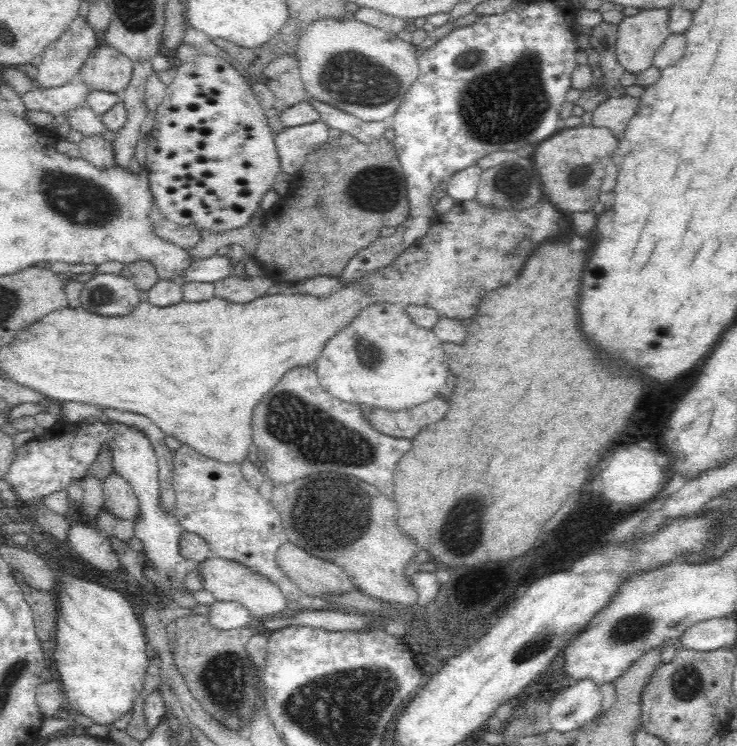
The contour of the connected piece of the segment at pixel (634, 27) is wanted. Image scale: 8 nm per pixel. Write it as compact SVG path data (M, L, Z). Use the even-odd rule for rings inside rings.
M656 8L656 10L642 10L636 16L626 16L620 22L620 30L618 30L618 62L626 72L638 76L640 72L654 66L654 56L656 56L658 48L672 34L670 26L668 26L668 20L670 20L670 8Z

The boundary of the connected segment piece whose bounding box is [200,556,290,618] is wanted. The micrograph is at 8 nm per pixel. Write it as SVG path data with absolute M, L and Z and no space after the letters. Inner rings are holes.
M212 556L208 560L204 560L200 564L202 570L202 578L204 578L204 588L210 590L218 602L240 602L252 616L280 616L290 612L290 600L284 596L284 592L280 592L280 588L268 580L266 576L260 576L258 572L254 572L252 568L234 562L234 560L226 560L220 556Z

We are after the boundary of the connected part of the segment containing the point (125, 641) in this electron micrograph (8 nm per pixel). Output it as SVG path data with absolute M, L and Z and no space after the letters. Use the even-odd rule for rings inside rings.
M72 562L70 568L60 572L62 576L62 592L58 592L58 618L56 618L56 666L58 674L62 678L64 694L68 698L68 704L72 712L86 716L96 722L96 726L110 726L124 714L132 712L148 672L148 656L146 656L146 634L142 624L138 622L136 614L132 612L132 606L118 590L106 590L100 584L82 580L82 566Z

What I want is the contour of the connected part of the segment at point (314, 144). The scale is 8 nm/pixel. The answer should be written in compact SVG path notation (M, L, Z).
M322 120L302 126L284 128L274 136L274 146L278 152L280 172L292 174L294 178L302 172L302 166L310 152L318 150L330 136L330 126Z

